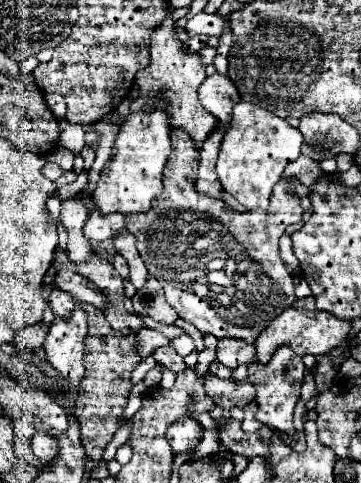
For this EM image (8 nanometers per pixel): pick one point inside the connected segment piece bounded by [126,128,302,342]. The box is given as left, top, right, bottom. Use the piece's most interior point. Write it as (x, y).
(187, 254)

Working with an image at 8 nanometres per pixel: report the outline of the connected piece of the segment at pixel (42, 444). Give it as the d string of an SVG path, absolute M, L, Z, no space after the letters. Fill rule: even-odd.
M36 432L32 436L34 456L42 462L52 462L58 456L58 442L48 432Z

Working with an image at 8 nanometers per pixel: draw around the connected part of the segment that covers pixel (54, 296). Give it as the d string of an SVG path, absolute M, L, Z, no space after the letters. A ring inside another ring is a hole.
M52 290L50 296L48 296L48 302L52 306L52 312L58 316L58 318L68 318L72 314L72 308L76 304L74 296L68 294L68 292L62 292L62 290Z

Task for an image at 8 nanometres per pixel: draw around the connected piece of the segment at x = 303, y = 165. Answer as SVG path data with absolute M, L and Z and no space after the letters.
M301 154L294 162L286 167L283 177L296 175L296 178L299 179L303 185L311 187L321 173L322 171L318 162Z

